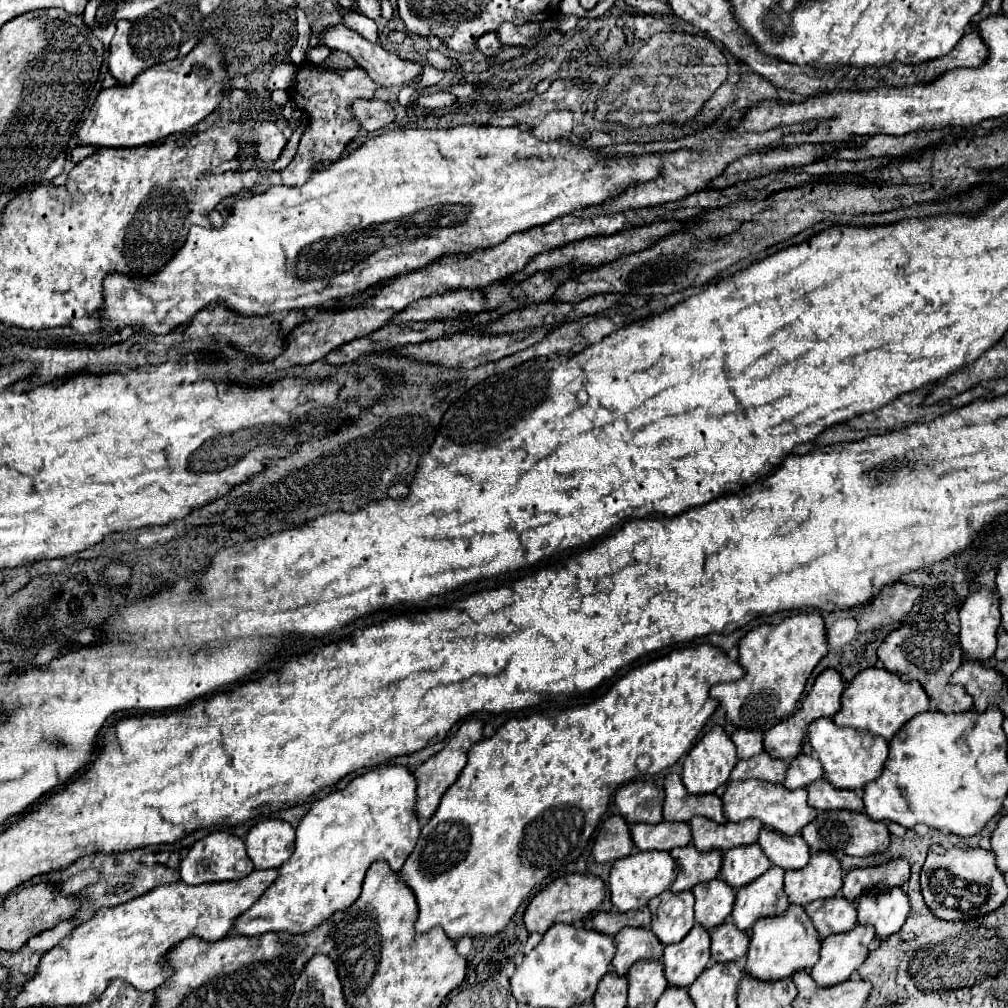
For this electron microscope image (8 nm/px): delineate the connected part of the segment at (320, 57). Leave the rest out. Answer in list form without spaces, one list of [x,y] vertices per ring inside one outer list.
[[[316,45],[316,47],[308,47],[308,49],[306,49],[306,57],[308,57],[308,61],[312,61],[314,65],[320,65],[328,55],[330,55],[330,49],[328,49],[326,45]]]

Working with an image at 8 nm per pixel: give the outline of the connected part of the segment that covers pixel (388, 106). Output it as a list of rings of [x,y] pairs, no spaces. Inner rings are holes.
[[[356,99],[350,105],[350,109],[352,109],[354,117],[360,121],[362,131],[366,131],[366,133],[376,131],[394,121],[392,103],[386,103],[380,99]]]

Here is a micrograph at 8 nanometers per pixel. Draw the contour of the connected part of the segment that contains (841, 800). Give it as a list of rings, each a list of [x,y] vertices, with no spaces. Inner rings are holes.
[[[818,779],[812,785],[806,787],[808,801],[818,811],[830,811],[830,809],[850,809],[850,811],[864,811],[862,791],[842,791],[834,789],[832,783],[826,779]]]

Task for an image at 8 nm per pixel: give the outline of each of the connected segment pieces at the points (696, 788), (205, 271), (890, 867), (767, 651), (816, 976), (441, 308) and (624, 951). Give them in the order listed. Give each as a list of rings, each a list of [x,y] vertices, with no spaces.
[[[714,727],[686,755],[682,783],[688,793],[694,795],[700,795],[702,789],[706,789],[706,793],[714,793],[728,781],[736,763],[736,745],[730,735],[724,727]]]
[[[460,125],[452,129],[402,129],[402,131],[388,131],[384,135],[368,139],[364,145],[354,149],[348,157],[328,165],[328,169],[316,173],[312,181],[306,181],[302,187],[268,187],[268,191],[254,195],[250,199],[238,199],[234,203],[232,215],[228,217],[226,225],[222,229],[204,229],[204,227],[192,227],[188,241],[184,247],[172,257],[160,273],[154,273],[150,279],[128,279],[128,277],[118,277],[112,273],[104,281],[104,309],[102,317],[112,323],[112,329],[122,329],[126,325],[140,327],[142,331],[148,333],[168,333],[176,327],[186,325],[200,309],[208,307],[210,303],[218,301],[230,307],[232,311],[240,315],[272,315],[278,311],[290,311],[290,309],[308,309],[308,307],[322,307],[322,305],[332,305],[338,299],[356,295],[360,291],[366,291],[372,285],[378,285],[380,281],[388,281],[388,277],[408,273],[412,269],[424,267],[430,261],[448,255],[448,253],[470,253],[474,249],[484,249],[502,243],[508,235],[526,231],[536,225],[546,225],[558,217],[564,215],[578,215],[580,209],[588,207],[600,207],[604,201],[618,197],[626,189],[630,189],[636,183],[652,181],[662,175],[662,159],[656,153],[642,153],[636,155],[636,159],[618,159],[618,157],[600,157],[592,153],[592,147],[586,145],[582,137],[576,141],[564,141],[564,139],[554,139],[554,141],[542,141],[536,139],[532,129],[520,131],[520,127],[488,127],[488,125]]]
[[[894,859],[888,865],[880,867],[852,869],[844,879],[842,897],[848,899],[850,903],[856,903],[862,895],[870,891],[902,887],[908,879],[910,879],[910,865],[904,859]]]
[[[796,613],[786,617],[778,625],[758,625],[754,627],[740,643],[738,643],[740,659],[738,663],[744,667],[746,675],[742,679],[730,681],[730,683],[718,683],[710,689],[710,697],[720,703],[720,707],[726,709],[726,719],[742,729],[754,729],[754,731],[768,731],[776,723],[780,723],[784,717],[790,717],[796,711],[796,703],[800,701],[800,695],[804,691],[806,679],[810,677],[816,663],[826,655],[826,631],[824,621],[818,613]]]
[[[856,925],[856,929],[852,929],[852,933],[842,933],[842,935],[836,935],[836,937],[826,937],[822,941],[820,961],[810,969],[810,977],[820,987],[834,987],[834,985],[838,985],[842,981],[848,981],[852,977],[852,973],[866,961],[868,945],[870,945],[872,939],[874,939],[872,929],[860,929],[860,925]]]
[[[456,289],[442,295],[430,295],[420,303],[412,303],[398,315],[398,321],[428,321],[428,319],[444,319],[456,317],[464,311],[482,311],[484,309],[482,291]]]
[[[628,927],[622,929],[616,937],[616,955],[612,959],[614,973],[624,977],[630,967],[638,961],[658,961],[664,953],[664,945],[660,945],[658,937],[650,929]]]

